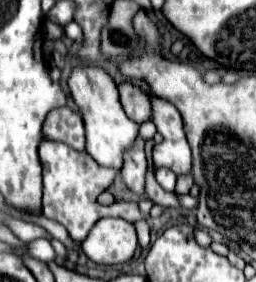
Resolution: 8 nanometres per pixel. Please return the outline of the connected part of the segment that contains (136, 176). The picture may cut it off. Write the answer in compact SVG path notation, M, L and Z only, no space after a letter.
M139 140L133 150L125 152L125 166L121 170L121 178L131 192L135 192L137 196L145 196L145 174L147 160L143 152L143 140Z

